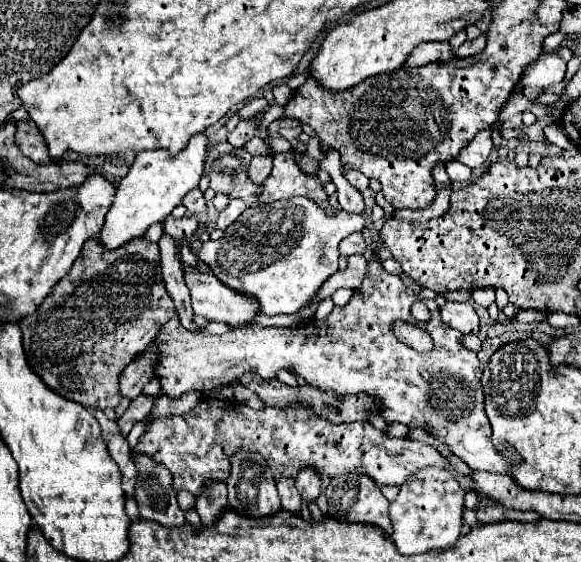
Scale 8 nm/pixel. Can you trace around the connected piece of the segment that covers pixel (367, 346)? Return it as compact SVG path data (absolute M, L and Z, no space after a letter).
M369 261L369 273L359 289L355 289L351 301L345 307L335 307L333 313L325 321L311 319L295 329L279 329L279 327L253 327L253 329L231 329L223 335L195 335L187 329L181 329L177 315L161 329L157 335L159 343L159 361L155 365L155 375L161 377L161 393L169 397L179 397L187 391L211 391L217 385L227 385L243 373L255 371L263 379L275 379L279 369L293 371L301 375L305 383L319 389L333 389L337 395L349 393L369 393L381 405L381 415L389 423L405 423L413 427L427 427L437 439L441 439L449 449L463 459L473 471L487 473L505 473L509 475L509 465L517 461L517 453L513 449L497 451L491 441L491 425L487 415L483 413L483 389L475 371L479 367L477 353L461 345L461 333L453 327L445 325L439 317L439 305L433 299L423 299L427 309L431 311L431 319L423 321L423 327L435 341L431 353L421 355L411 347L403 345L391 331L391 323L395 319L405 319L415 323L417 319L411 315L411 305L417 301L415 293L407 289L399 277L389 275L381 269L379 261Z

